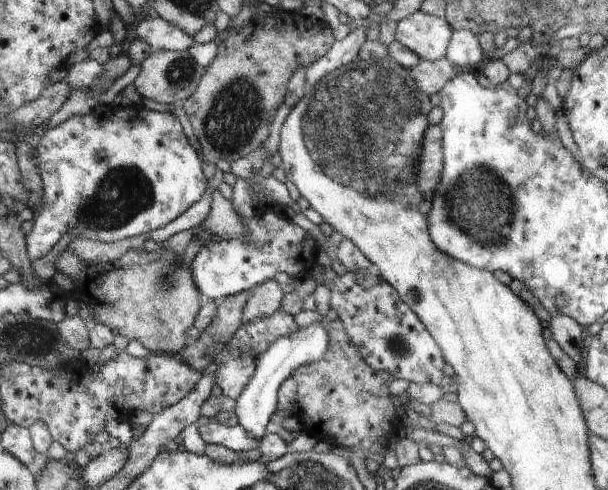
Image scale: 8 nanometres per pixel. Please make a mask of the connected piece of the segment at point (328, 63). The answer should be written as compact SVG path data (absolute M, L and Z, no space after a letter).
M362 21L359 22L358 28L350 31L344 39L335 40L333 46L324 56L321 56L321 59L313 61L306 67L305 83L308 86L316 85L316 82L322 80L326 74L330 74L330 72L334 72L334 70L338 70L338 68L342 68L342 66L357 59L359 50L366 42L366 32L367 24Z

